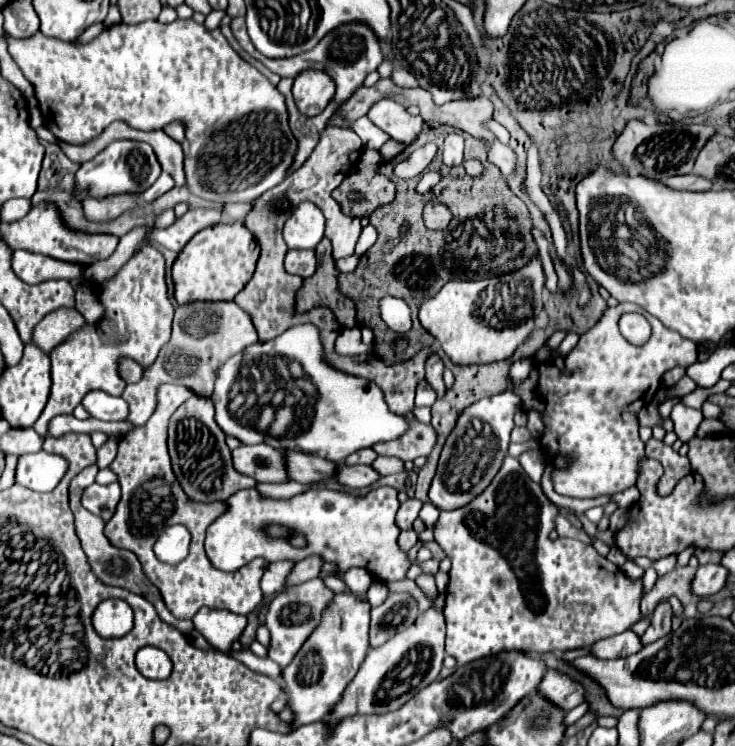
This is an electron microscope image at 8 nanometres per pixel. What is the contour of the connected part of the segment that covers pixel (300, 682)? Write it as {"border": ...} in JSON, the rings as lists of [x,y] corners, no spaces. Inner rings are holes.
{"border":[[[336,594],[328,610],[324,612],[322,624],[304,642],[294,660],[282,670],[288,708],[294,714],[290,722],[292,730],[322,720],[342,700],[344,690],[356,676],[370,648],[368,630],[370,630],[370,604],[364,604],[354,596]]]}

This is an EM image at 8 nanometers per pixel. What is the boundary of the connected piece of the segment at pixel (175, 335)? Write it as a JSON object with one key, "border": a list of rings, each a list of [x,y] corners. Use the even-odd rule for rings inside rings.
{"border":[[[194,302],[178,306],[172,324],[172,338],[158,354],[158,360],[144,370],[144,380],[128,384],[122,398],[128,402],[128,420],[132,426],[142,426],[156,408],[156,386],[162,382],[182,384],[198,396],[212,396],[216,384],[216,372],[220,364],[230,360],[234,354],[258,342],[256,330],[250,316],[234,302]],[[180,356],[188,356],[190,362],[180,362]]]}

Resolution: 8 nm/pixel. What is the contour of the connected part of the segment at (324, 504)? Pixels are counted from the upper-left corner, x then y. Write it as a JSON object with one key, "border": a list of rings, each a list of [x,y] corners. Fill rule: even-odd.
{"border":[[[382,486],[382,488],[376,488],[376,490],[368,492],[364,498],[356,498],[356,496],[350,496],[350,494],[344,494],[344,492],[334,492],[334,490],[326,490],[326,488],[322,488],[322,490],[308,490],[308,492],[300,494],[300,496],[290,498],[290,500],[270,500],[270,498],[260,498],[260,494],[258,494],[254,488],[248,488],[248,490],[240,490],[240,492],[236,492],[234,496],[230,496],[230,498],[228,498],[228,510],[226,510],[220,518],[216,518],[216,520],[208,526],[208,532],[206,532],[206,554],[208,554],[210,562],[212,562],[218,570],[224,570],[224,572],[234,572],[234,570],[242,568],[244,564],[248,564],[250,560],[254,560],[256,556],[266,558],[267,563],[270,564],[278,560],[284,560],[284,558],[290,558],[290,560],[298,562],[298,560],[302,560],[302,558],[306,558],[306,556],[320,554],[326,562],[336,562],[336,564],[338,564],[338,572],[344,572],[344,570],[348,570],[348,568],[352,568],[352,566],[362,566],[362,568],[366,568],[372,576],[381,576],[381,580],[383,582],[402,580],[402,578],[406,576],[406,570],[410,568],[410,562],[406,560],[406,552],[402,552],[402,550],[398,548],[398,544],[396,544],[398,534],[400,534],[400,528],[398,528],[398,526],[396,526],[396,522],[394,522],[394,514],[396,514],[398,506],[400,506],[400,504],[398,504],[398,498],[396,498],[396,490],[394,490],[394,488],[388,488],[388,486]],[[266,524],[284,524],[284,528],[292,528],[294,532],[300,532],[300,536],[304,536],[304,540],[306,540],[306,546],[304,546],[304,540],[302,540],[300,536],[290,534],[288,530],[284,530],[284,528],[280,528],[280,526],[270,526],[270,528],[268,528],[268,532],[270,532],[272,536],[288,536],[288,538],[290,538],[290,542],[292,542],[294,546],[292,546],[292,544],[288,544],[284,538],[272,538],[272,536],[268,536],[268,534],[264,532]]]}

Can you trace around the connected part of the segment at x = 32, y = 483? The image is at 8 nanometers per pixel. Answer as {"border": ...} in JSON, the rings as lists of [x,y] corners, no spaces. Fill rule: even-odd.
{"border":[[[44,450],[36,454],[24,454],[18,458],[16,482],[36,492],[50,492],[62,480],[68,464],[62,456],[48,454]]]}

